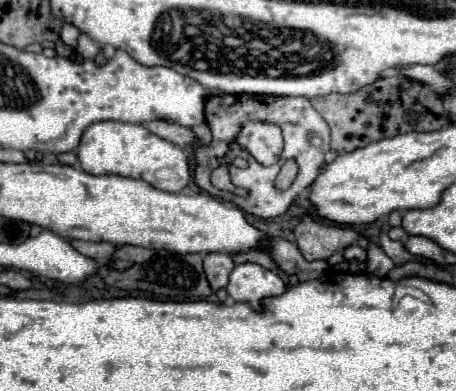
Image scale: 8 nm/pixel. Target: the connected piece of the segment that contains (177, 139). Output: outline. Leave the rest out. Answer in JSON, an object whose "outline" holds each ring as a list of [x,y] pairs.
{"outline":[[[152,120],[152,122],[146,122],[144,124],[152,134],[176,144],[176,146],[186,146],[186,144],[192,144],[194,142],[194,134],[190,128],[184,128],[184,126],[178,126],[174,122],[164,122],[164,120]]]}

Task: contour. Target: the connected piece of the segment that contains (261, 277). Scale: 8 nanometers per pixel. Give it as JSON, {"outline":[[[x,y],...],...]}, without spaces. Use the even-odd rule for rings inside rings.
{"outline":[[[238,264],[230,274],[226,292],[238,302],[250,302],[252,308],[260,308],[264,296],[276,296],[286,290],[284,280],[258,264]]]}

